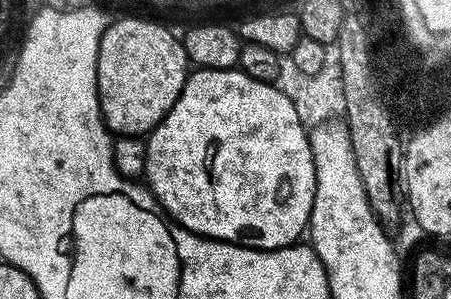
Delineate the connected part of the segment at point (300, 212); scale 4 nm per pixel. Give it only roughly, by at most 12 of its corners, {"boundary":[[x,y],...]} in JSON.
{"boundary":[[194,68],[145,141],[184,229],[286,249],[315,199],[276,84]]}

